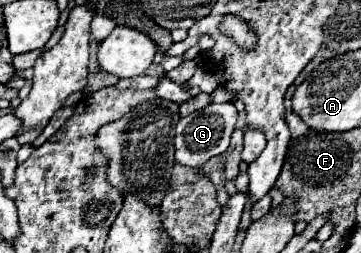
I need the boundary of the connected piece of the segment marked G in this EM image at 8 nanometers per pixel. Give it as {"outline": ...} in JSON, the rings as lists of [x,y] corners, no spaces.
{"outline":[[[210,103],[204,109],[182,117],[176,125],[176,137],[174,137],[176,161],[186,167],[198,167],[198,165],[206,163],[206,159],[224,153],[226,147],[230,145],[230,135],[234,131],[236,117],[238,117],[238,113],[232,103]]]}

